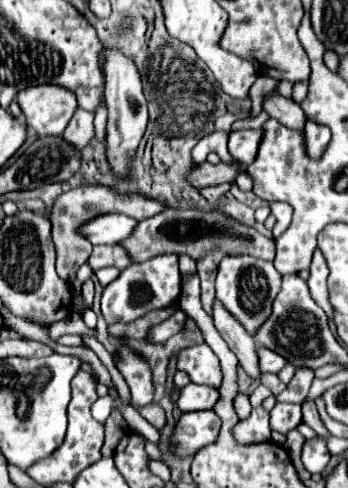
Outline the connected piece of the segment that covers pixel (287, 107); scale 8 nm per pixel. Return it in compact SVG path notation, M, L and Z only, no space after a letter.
M269 92L265 98L263 98L263 110L279 120L281 124L289 126L289 128L297 128L297 130L303 130L305 126L305 114L301 110L301 106L297 102L293 102L291 98L283 98L279 92Z

